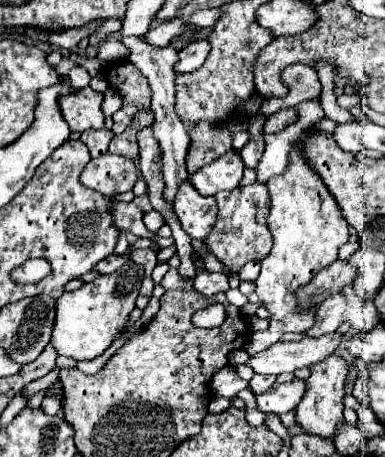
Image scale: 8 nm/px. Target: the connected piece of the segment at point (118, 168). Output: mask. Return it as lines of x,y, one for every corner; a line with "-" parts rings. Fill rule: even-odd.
105,153
85,165
79,181
89,189
95,189
107,197
115,197
133,189
137,181
137,167
129,157

